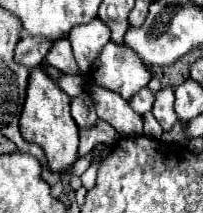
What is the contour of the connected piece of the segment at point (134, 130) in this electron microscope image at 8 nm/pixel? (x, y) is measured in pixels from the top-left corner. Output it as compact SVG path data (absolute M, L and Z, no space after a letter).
M85 82L87 92L93 96L95 110L99 120L105 120L111 124L119 136L141 136L143 134L143 120L133 108L115 92L99 88L95 84Z

